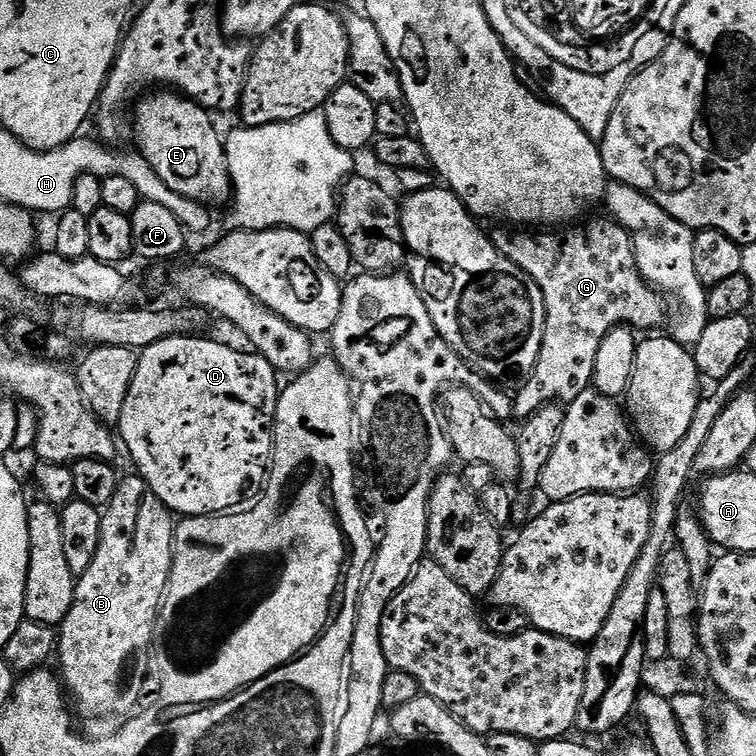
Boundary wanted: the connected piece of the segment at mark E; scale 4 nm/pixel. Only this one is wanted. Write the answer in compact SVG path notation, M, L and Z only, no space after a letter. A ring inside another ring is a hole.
M156 90L148 95L135 105L135 108L137 107L135 147L140 155L146 158L146 162L150 162L150 166L154 166L154 174L158 174L158 178L162 178L162 182L166 182L170 190L178 190L178 194L186 198L207 202L212 206L224 203L227 205L232 199L232 179L228 173L224 140L216 133L216 124L212 121L213 113L175 90Z

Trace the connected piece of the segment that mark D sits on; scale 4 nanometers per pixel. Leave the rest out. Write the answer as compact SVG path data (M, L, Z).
M199 335L175 336L162 342L154 342L154 346L143 349L136 361L136 373L130 382L130 390L126 394L126 406L122 406L122 418L118 425L118 436L128 447L132 460L136 463L135 471L158 494L158 498L167 506L169 512L180 518L190 516L219 516L231 513L241 507L247 496L255 497L265 487L266 477L270 472L270 461L274 451L274 425L276 422L276 402L280 398L281 385L276 385L278 373L266 362L266 358L257 356L255 351L239 352L228 344L219 344L216 340L200 340Z

